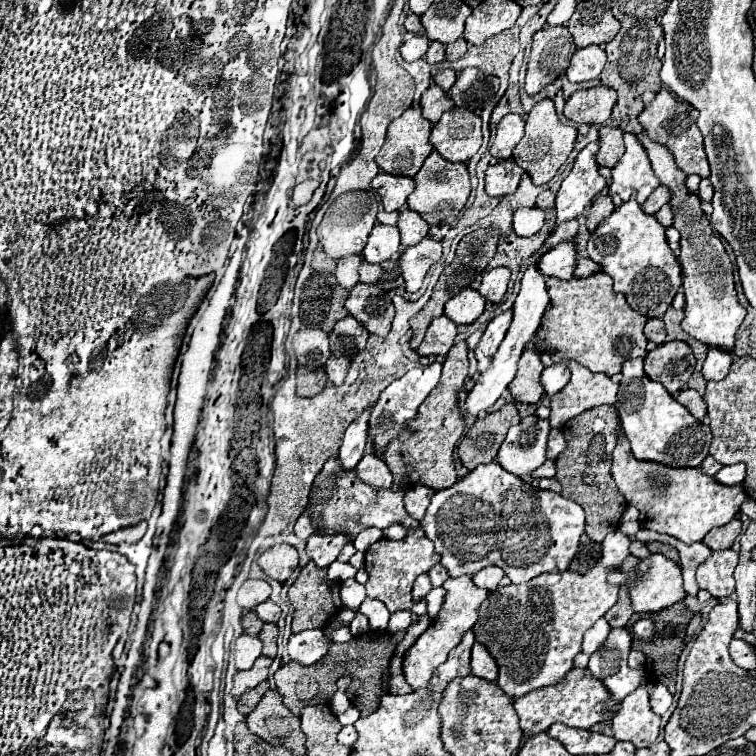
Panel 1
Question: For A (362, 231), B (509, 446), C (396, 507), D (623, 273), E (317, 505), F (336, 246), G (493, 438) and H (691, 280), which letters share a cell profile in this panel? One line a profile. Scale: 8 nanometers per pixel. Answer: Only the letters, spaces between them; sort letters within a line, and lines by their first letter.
A F
B
C E
D
G
H

